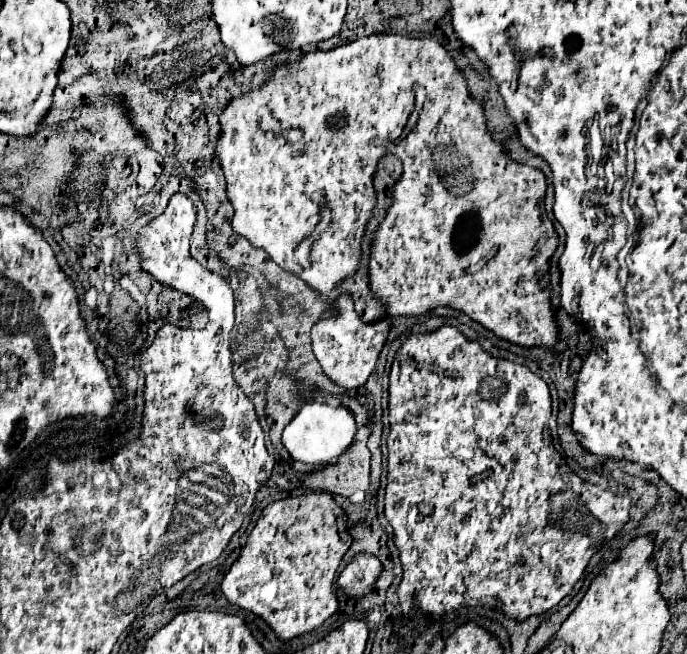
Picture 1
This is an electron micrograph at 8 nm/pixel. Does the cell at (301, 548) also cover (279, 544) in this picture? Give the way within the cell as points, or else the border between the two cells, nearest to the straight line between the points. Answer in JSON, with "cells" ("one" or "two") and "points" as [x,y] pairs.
{"cells":"one","points":[[290,548]]}

